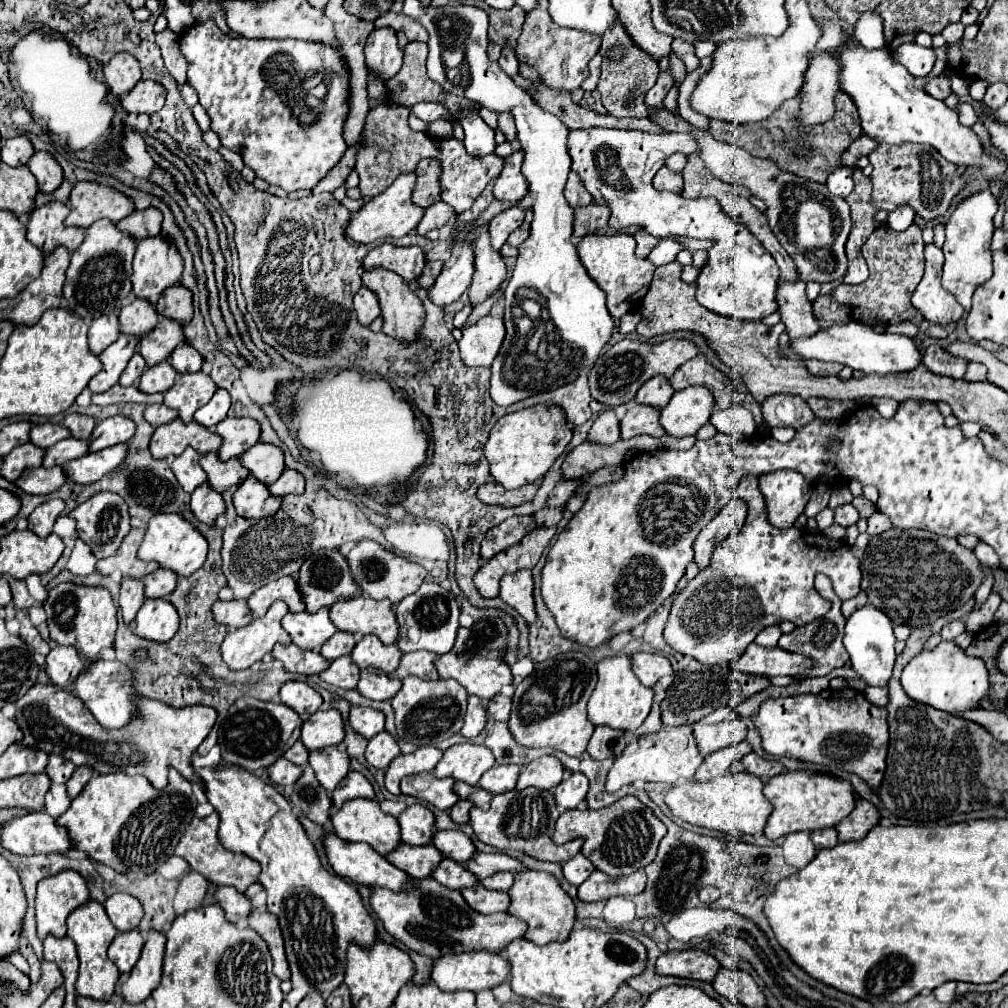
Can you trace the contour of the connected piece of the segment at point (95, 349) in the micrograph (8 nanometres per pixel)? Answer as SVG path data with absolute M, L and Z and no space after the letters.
M108 313L108 315L100 315L98 319L94 319L94 323L90 325L90 333L88 333L88 345L92 349L92 353L100 355L110 343L114 343L120 335L118 329L118 315L116 313Z

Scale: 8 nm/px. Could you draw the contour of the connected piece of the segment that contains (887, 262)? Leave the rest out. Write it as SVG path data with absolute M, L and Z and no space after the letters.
M912 223L906 231L894 231L888 225L880 225L862 245L862 255L870 267L870 277L860 285L840 283L832 289L830 297L844 303L852 311L852 319L866 325L892 325L900 321L912 321L920 325L922 313L910 303L914 289L924 275L924 241L922 229Z

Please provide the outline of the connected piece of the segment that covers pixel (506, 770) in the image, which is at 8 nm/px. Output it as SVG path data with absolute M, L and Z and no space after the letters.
M506 763L506 765L496 765L492 769L488 769L482 779L480 779L480 787L490 791L492 795L496 793L504 793L504 791L510 791L516 787L516 781L518 781L518 773L520 773L520 767L518 765L512 765L512 763Z

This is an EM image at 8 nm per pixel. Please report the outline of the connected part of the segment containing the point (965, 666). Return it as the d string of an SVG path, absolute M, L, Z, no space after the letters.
M942 641L934 649L920 651L904 667L900 681L902 681L904 691L914 701L932 705L932 707L948 711L948 713L978 709L982 699L988 697L988 691L990 691L986 663L980 657L966 655L964 649L958 647L954 641Z

